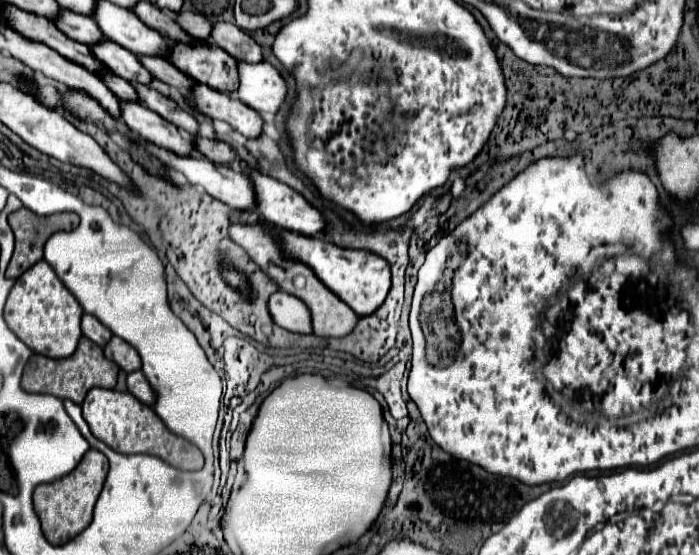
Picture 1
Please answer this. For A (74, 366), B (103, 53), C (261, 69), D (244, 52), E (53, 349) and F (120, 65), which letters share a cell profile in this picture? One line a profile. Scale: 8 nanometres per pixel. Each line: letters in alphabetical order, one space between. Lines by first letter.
A
B F
C
D
E

